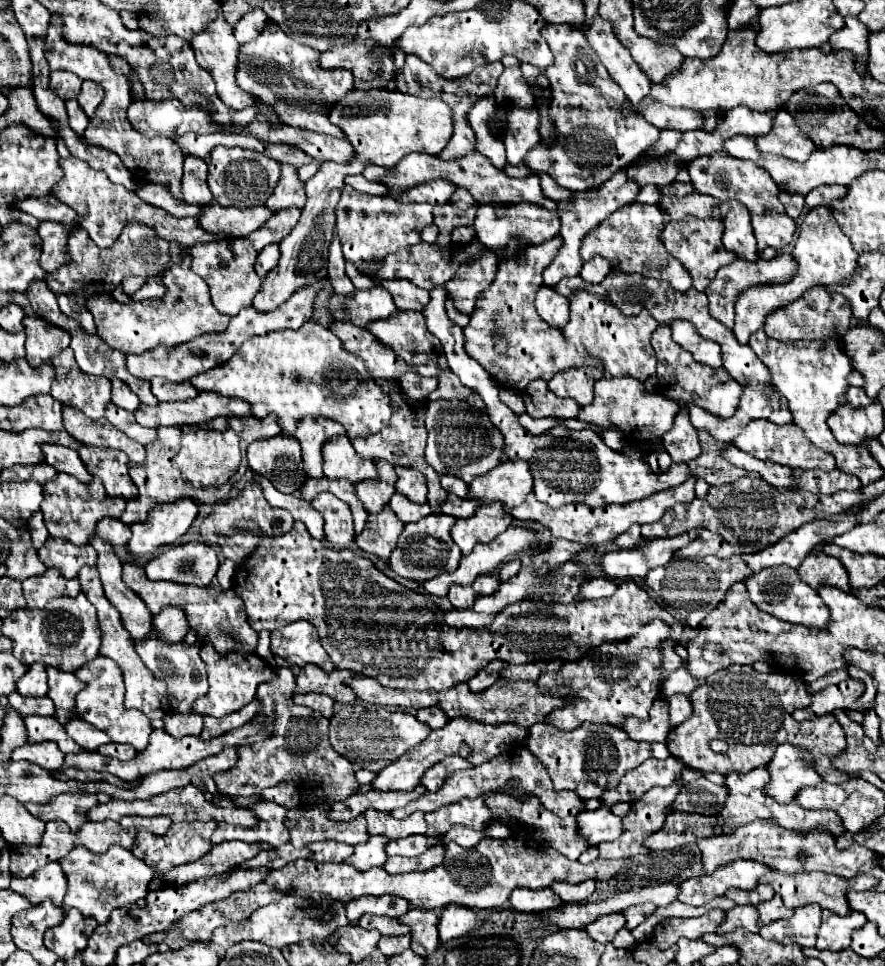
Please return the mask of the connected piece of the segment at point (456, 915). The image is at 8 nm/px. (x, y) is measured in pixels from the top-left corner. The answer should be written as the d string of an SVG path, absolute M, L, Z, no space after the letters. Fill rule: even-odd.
M450 904L450 908L444 908L438 922L440 942L446 944L454 938L466 938L478 926L478 918L472 916L470 908L458 908L458 904Z

